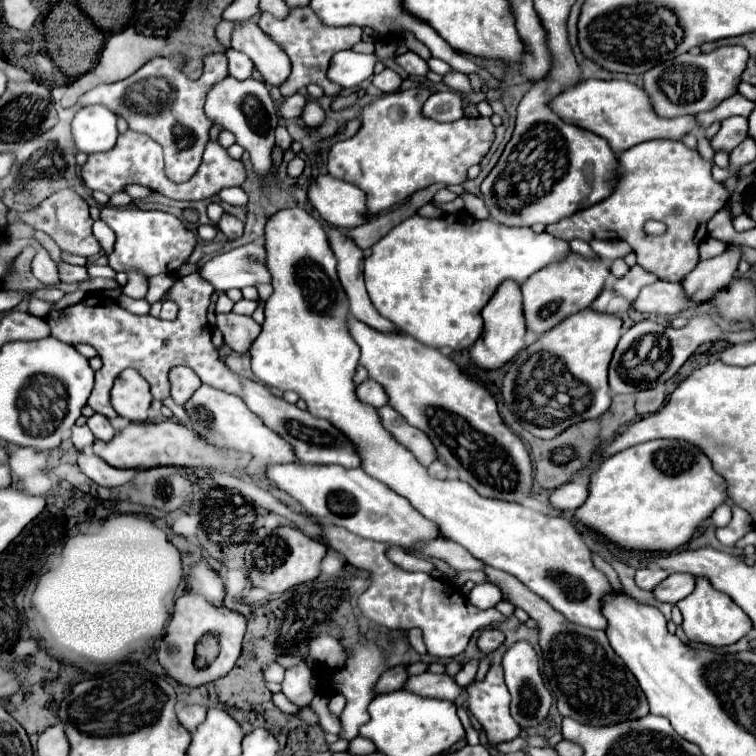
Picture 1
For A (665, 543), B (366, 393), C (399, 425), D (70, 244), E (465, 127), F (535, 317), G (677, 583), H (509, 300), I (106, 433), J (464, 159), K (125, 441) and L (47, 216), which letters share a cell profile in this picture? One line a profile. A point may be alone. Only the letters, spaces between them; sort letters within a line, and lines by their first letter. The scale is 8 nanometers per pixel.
A
B
C
D L
E J
F
G
H
I
K

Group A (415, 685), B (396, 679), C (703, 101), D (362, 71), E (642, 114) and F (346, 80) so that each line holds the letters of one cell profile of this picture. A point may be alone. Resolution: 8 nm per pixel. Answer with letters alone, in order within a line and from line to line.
A
B
C
D F
E

